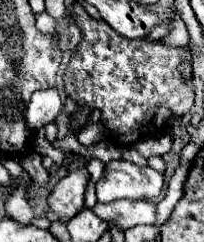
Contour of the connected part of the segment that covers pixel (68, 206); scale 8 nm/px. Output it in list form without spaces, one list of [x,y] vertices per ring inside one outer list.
[[[79,169],[67,173],[65,179],[61,179],[53,187],[51,195],[47,197],[47,203],[49,209],[57,215],[59,223],[67,223],[83,209],[87,181],[89,181],[89,173],[85,169]]]

